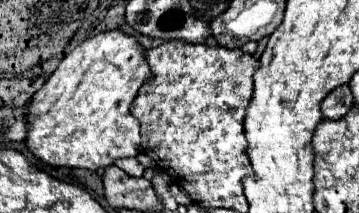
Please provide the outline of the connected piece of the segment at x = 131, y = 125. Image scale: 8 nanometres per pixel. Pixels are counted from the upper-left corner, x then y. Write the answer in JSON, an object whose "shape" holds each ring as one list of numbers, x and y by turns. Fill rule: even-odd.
{"shape":[[120,30,102,32,94,38,78,44,50,74,46,84,32,96,26,112,28,150,54,168,88,168,98,170,114,164,118,158,136,156,140,152,140,128,138,120,130,114,130,104,138,94,138,88,150,80,150,68,144,58,142,46,136,38,122,34]]}

